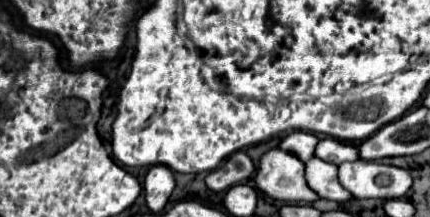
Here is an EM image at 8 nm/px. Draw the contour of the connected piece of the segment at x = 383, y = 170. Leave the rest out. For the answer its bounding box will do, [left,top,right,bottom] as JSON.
[338,160,414,198]

